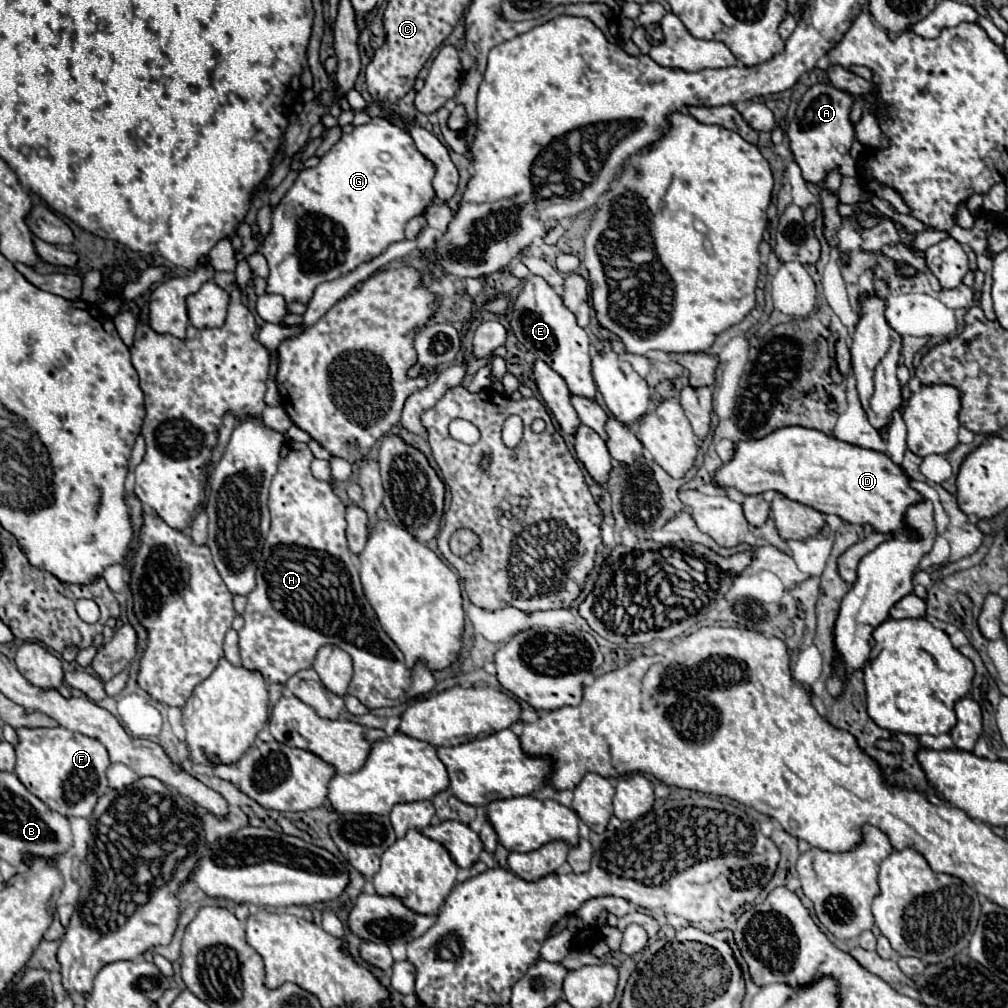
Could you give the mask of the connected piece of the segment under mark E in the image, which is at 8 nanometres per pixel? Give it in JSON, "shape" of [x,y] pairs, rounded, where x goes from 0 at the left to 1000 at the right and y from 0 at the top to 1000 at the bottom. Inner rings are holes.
{"shape":[[[525,272],[521,276],[521,284],[507,304],[507,327],[525,349],[529,349],[533,355],[543,359],[551,369],[559,373],[568,391],[590,395],[592,385],[586,373],[584,353],[586,337],[582,329],[572,321],[570,312],[561,304],[557,294],[539,274]]]}

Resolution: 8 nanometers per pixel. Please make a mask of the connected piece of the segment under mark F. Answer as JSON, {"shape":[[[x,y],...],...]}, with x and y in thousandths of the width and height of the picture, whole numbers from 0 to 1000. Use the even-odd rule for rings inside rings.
{"shape":[[[63,720],[55,722],[19,722],[17,724],[17,760],[15,768],[33,786],[43,794],[51,804],[63,810],[82,810],[88,812],[98,790],[108,782],[106,762],[110,758],[104,740],[90,730],[70,726]]]}

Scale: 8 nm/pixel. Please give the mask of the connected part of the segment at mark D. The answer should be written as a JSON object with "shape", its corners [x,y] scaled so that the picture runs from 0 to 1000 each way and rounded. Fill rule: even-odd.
{"shape":[[[779,423],[761,431],[755,437],[733,438],[729,444],[729,454],[709,466],[707,478],[713,484],[729,484],[737,490],[757,490],[761,486],[769,486],[816,510],[830,510],[838,518],[864,520],[870,528],[896,528],[898,532],[904,532],[904,526],[896,520],[898,506],[900,502],[916,496],[916,492],[902,482],[900,470],[890,460],[886,460],[882,452],[868,446],[842,442],[840,438],[797,423]]]}

